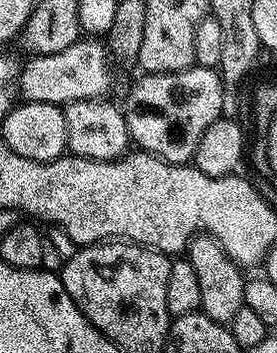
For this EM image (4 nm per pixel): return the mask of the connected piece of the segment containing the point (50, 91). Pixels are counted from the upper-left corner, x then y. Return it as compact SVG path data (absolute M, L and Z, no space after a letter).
M95 37L80 38L79 42L69 45L69 49L61 49L61 53L37 55L27 62L17 80L17 91L29 103L66 105L73 101L102 99L111 87L112 60L106 46Z

